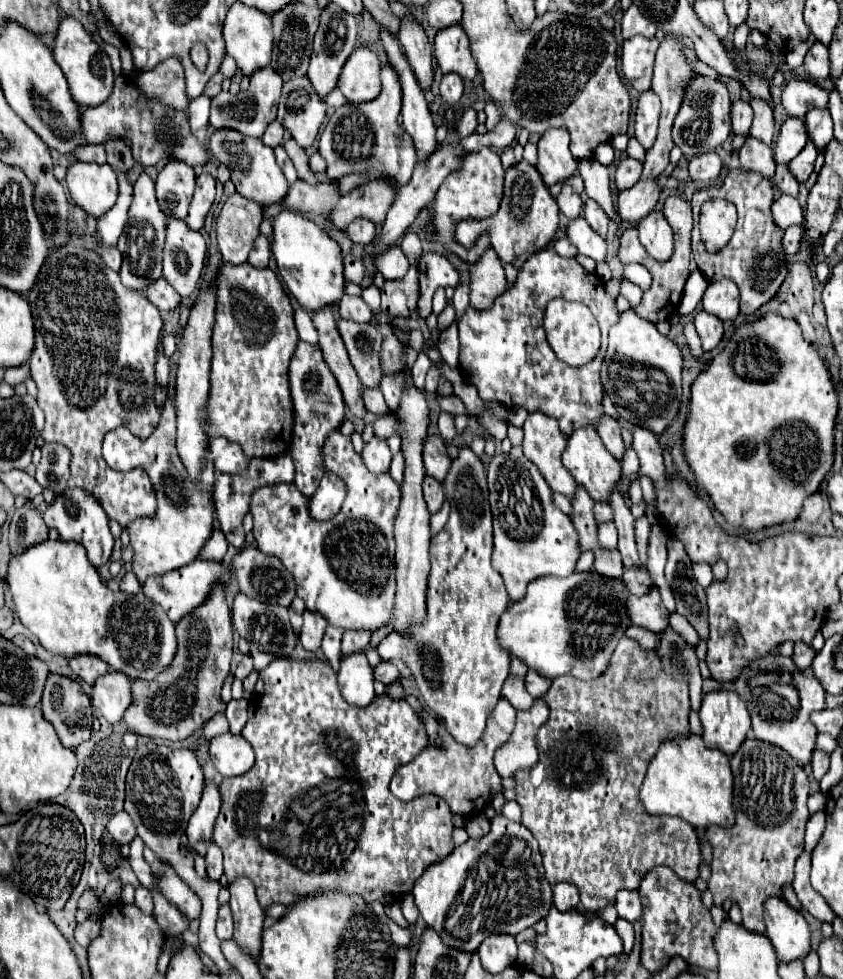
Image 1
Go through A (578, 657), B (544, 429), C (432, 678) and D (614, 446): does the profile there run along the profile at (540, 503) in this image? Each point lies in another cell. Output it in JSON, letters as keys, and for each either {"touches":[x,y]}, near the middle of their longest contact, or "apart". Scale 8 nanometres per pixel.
{"A":{"touches":[540,577]},"B":{"touches":[537,467]},"C":{"touches":[492,538]},"D":"apart"}

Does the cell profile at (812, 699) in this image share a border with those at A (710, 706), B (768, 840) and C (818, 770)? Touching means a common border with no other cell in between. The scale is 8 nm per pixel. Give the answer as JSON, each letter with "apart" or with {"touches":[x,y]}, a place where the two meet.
{"A":{"touches":[746,708]},"B":{"touches":[781,749]},"C":{"touches":[811,757]}}

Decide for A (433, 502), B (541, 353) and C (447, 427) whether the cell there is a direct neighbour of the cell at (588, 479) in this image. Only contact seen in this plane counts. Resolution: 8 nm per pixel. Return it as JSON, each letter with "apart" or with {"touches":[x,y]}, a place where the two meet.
{"A":"apart","B":{"touches":[581,426]},"C":"apart"}

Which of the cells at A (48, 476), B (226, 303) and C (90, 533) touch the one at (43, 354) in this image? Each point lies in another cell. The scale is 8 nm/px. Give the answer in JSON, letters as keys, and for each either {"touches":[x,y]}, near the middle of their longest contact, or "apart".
{"A":{"touches":[70,457]},"B":"apart","C":{"touches":[92,496]}}

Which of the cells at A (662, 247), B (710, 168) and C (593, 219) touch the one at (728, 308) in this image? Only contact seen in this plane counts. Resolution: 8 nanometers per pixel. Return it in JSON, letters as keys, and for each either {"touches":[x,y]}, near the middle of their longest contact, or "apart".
{"A":"apart","B":"apart","C":"apart"}

